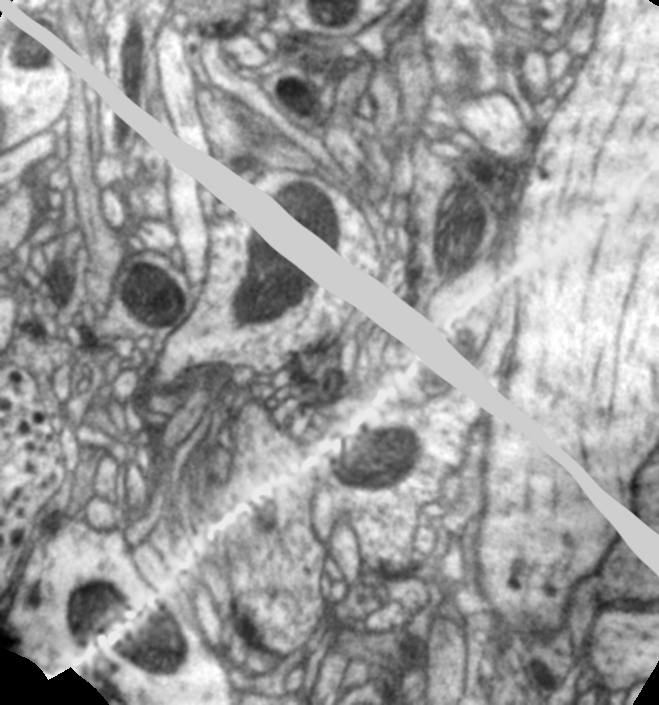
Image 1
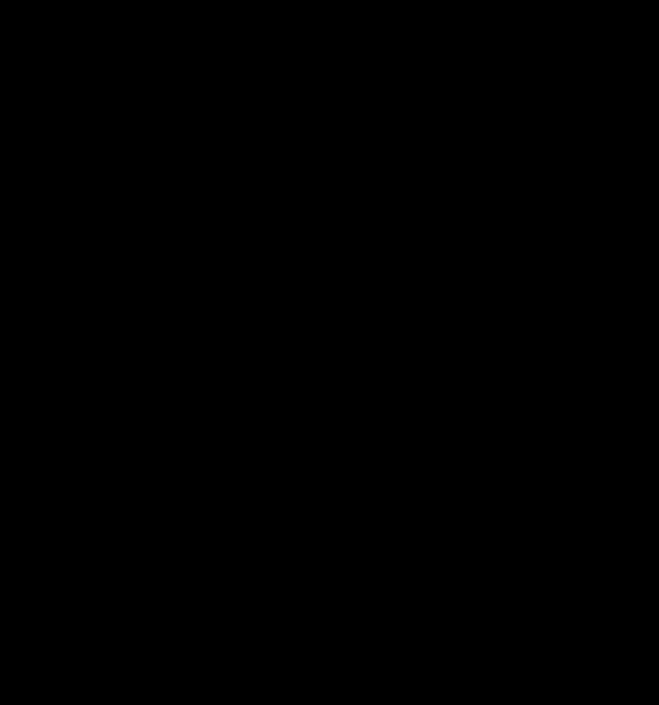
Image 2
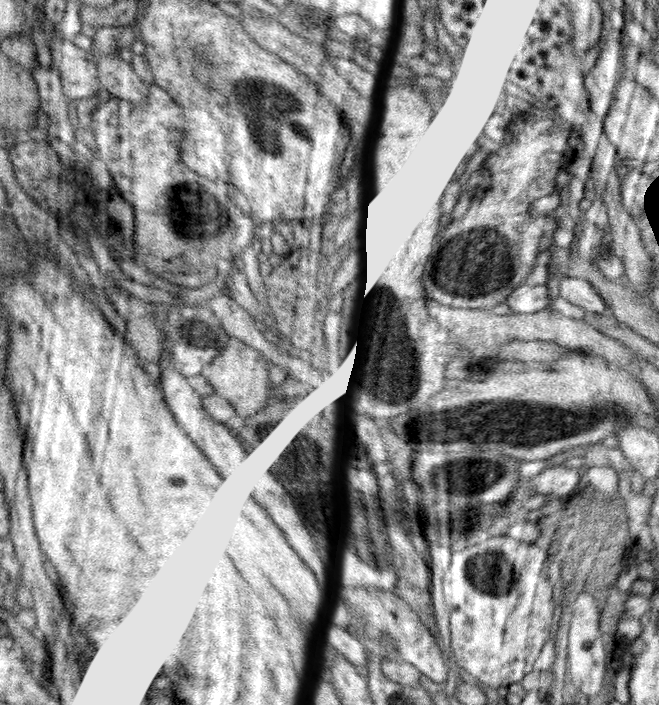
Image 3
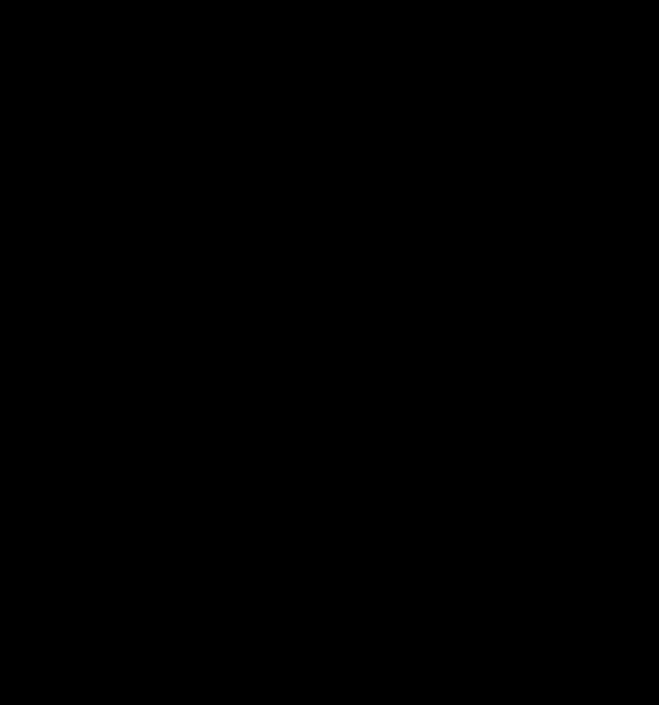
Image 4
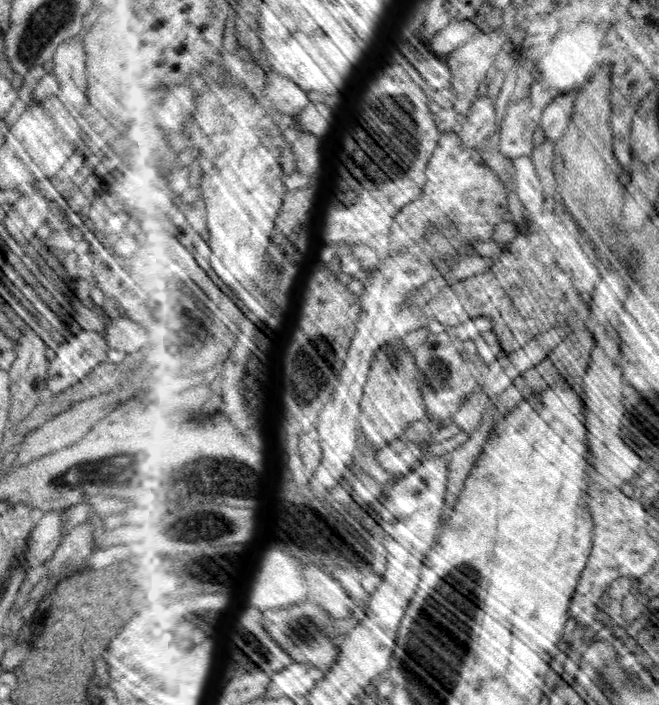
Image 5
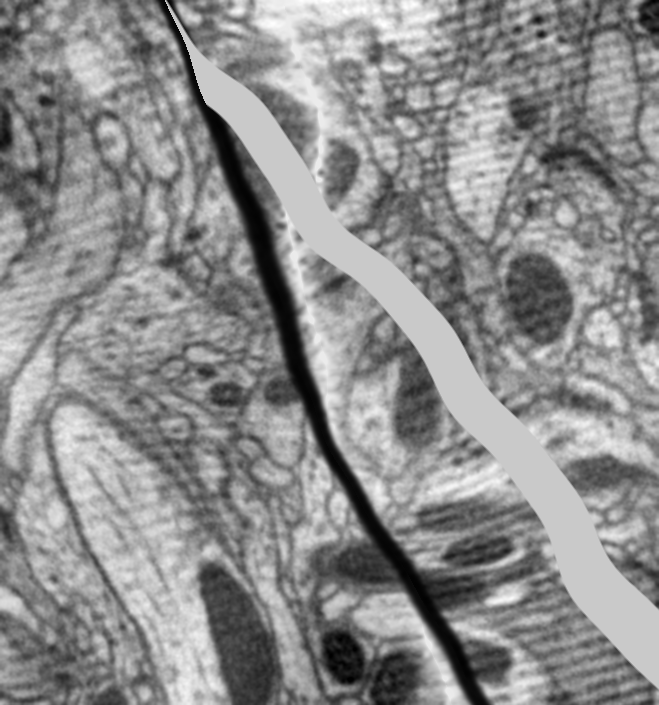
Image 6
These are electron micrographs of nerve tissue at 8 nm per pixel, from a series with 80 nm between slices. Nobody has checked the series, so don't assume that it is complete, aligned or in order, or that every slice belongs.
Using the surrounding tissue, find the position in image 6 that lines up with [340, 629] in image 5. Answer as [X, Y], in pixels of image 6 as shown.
[317, 645]

